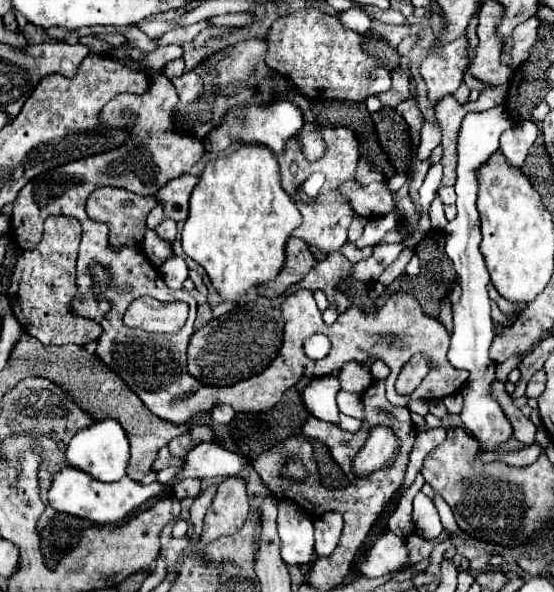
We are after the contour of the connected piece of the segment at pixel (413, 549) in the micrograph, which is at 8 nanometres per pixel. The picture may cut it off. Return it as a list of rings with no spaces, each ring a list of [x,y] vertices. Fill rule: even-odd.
[[[442,530],[440,538],[432,538],[432,542],[424,542],[424,538],[416,536],[416,534],[410,534],[406,536],[406,546],[408,546],[408,566],[410,564],[416,564],[416,562],[422,562],[424,558],[430,556],[430,552],[434,550],[434,546],[450,540],[452,536],[448,534],[448,530]]]

